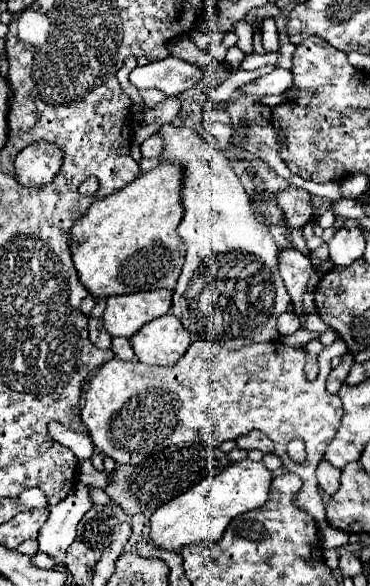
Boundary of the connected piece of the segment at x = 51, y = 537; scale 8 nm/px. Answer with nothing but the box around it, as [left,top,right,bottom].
[38,482,94,566]

